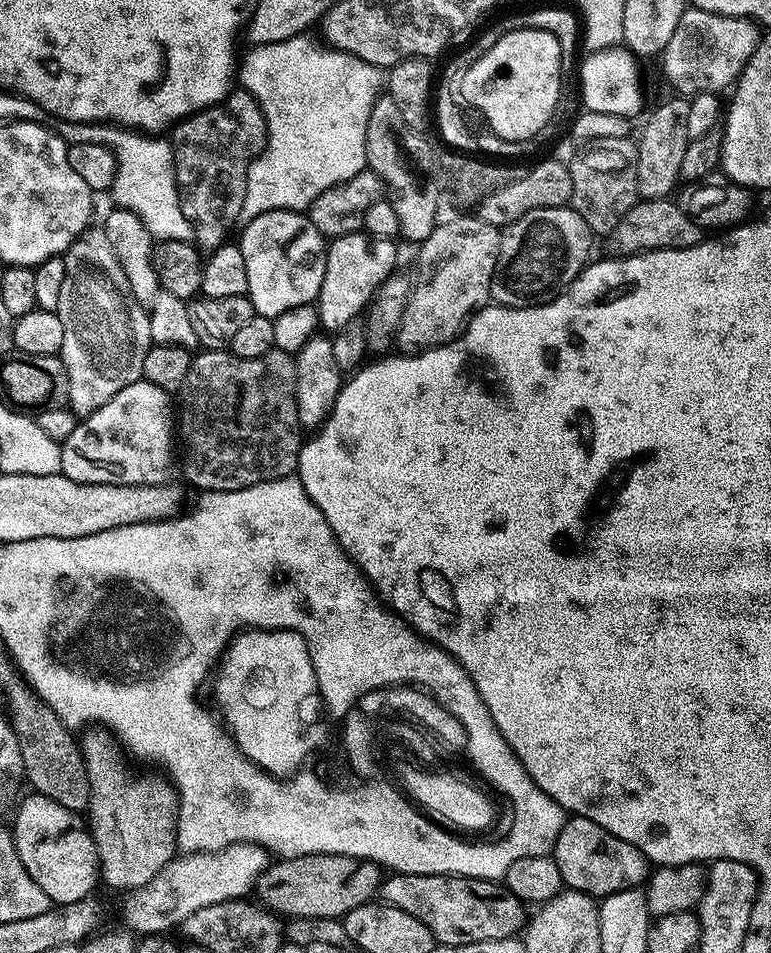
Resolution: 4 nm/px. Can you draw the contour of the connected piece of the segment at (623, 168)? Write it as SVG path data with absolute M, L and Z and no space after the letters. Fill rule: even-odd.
M627 136L617 140L598 140L589 143L573 160L567 161L574 182L571 207L582 214L582 222L600 238L622 222L627 212L638 203L636 191L636 150L637 145Z

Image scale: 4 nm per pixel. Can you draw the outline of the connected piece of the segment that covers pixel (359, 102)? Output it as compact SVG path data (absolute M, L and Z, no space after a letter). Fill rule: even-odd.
M301 34L283 40L282 42L274 42L273 44L258 44L249 47L249 52L242 56L242 63L238 68L238 80L242 83L243 91L250 93L256 100L258 106L264 115L264 122L267 128L266 143L264 149L249 163L248 166L248 185L246 186L246 198L242 202L242 210L240 211L240 220L247 222L258 218L267 212L274 210L287 210L288 212L304 212L311 208L314 198L318 198L318 194L322 194L326 190L330 190L330 186L346 182L350 178L354 178L354 174L365 171L366 168L366 126L370 122L370 110L374 106L376 97L382 92L382 72L376 65L366 62L362 58L350 55L349 52L341 51L333 46L325 46L319 44L316 40L311 40L311 35Z

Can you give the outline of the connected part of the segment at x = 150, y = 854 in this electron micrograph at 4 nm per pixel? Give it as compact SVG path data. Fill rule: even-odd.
M107 727L89 728L84 740L82 736L89 786L86 823L96 844L98 872L112 888L141 888L177 855L180 797L171 779L135 772L120 753L120 740Z

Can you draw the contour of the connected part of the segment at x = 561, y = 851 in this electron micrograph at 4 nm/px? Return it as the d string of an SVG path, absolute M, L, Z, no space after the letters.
M569 815L565 819L562 834L558 834L558 842L550 855L568 888L574 892L585 892L593 898L616 898L627 888L639 889L650 875L650 862L639 850L630 846L630 842L614 838L614 834L602 830L602 826L581 816Z

